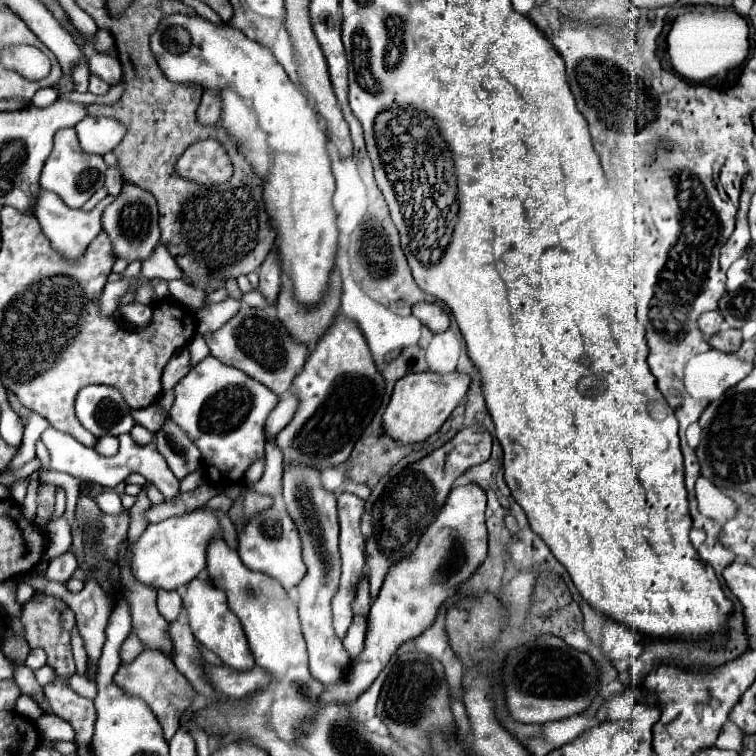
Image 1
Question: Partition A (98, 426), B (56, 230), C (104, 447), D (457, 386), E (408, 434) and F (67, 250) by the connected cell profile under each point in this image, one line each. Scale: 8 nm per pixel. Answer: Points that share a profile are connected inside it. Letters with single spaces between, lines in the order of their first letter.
A
B F
C
D E

